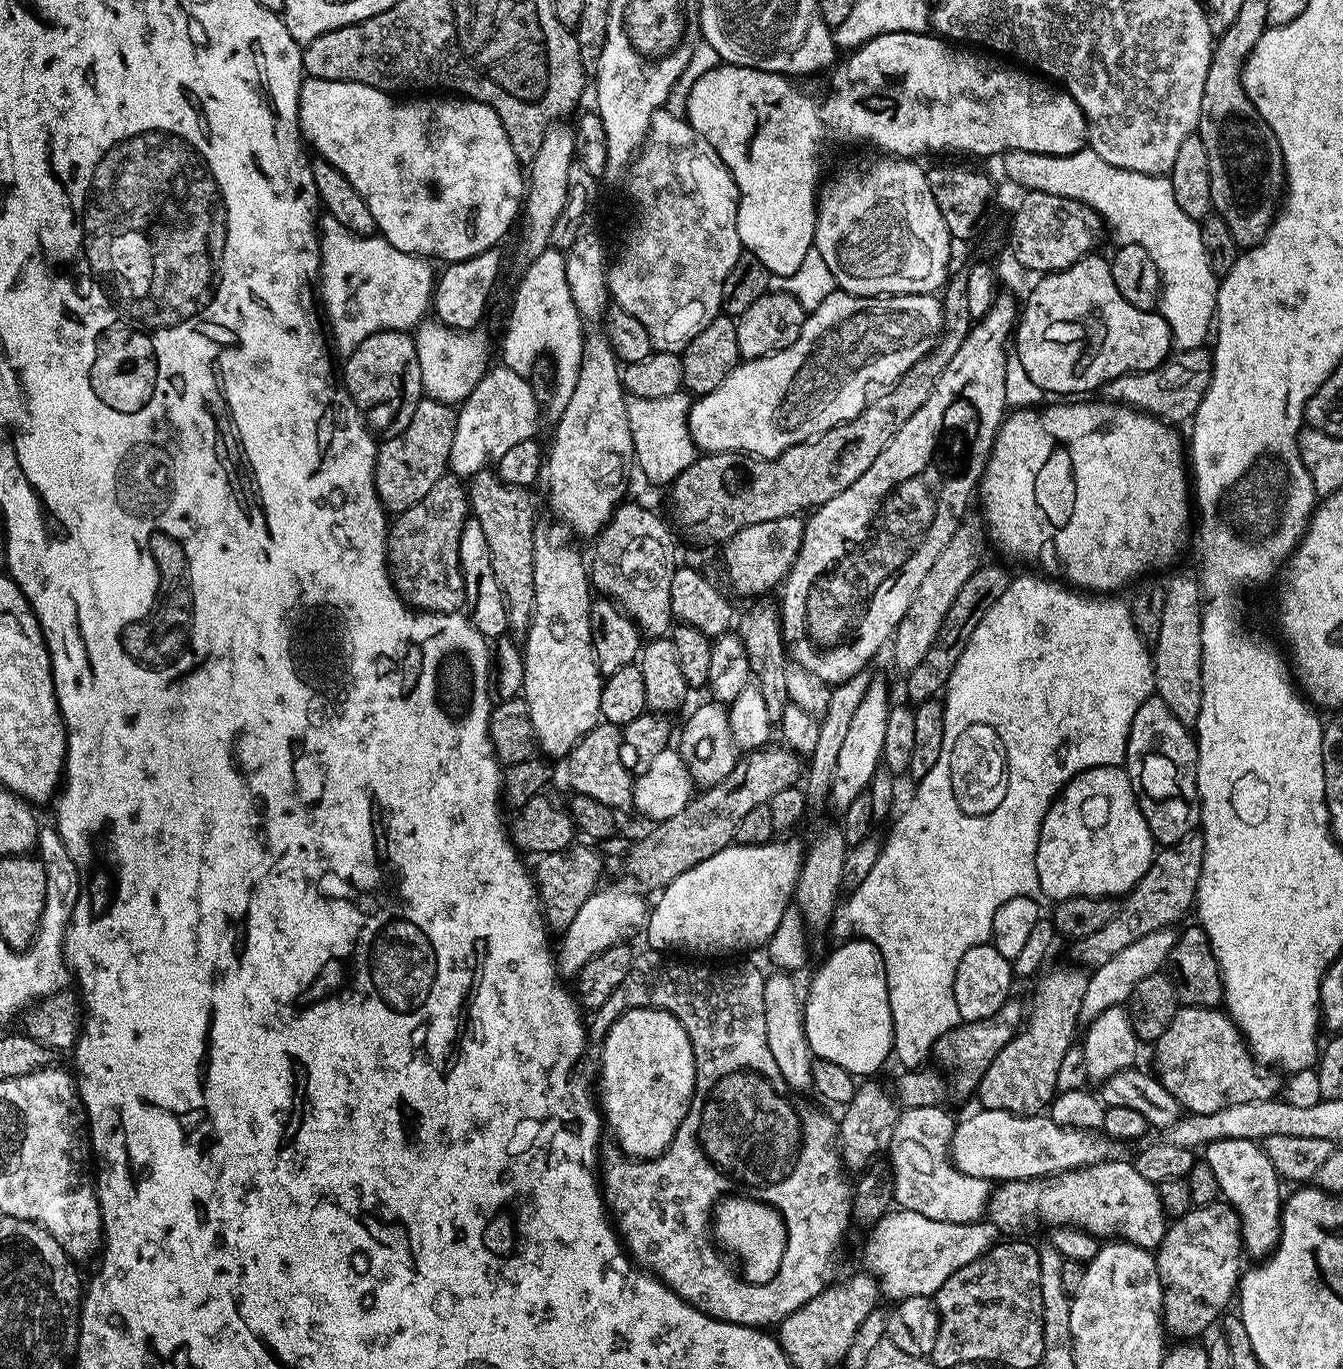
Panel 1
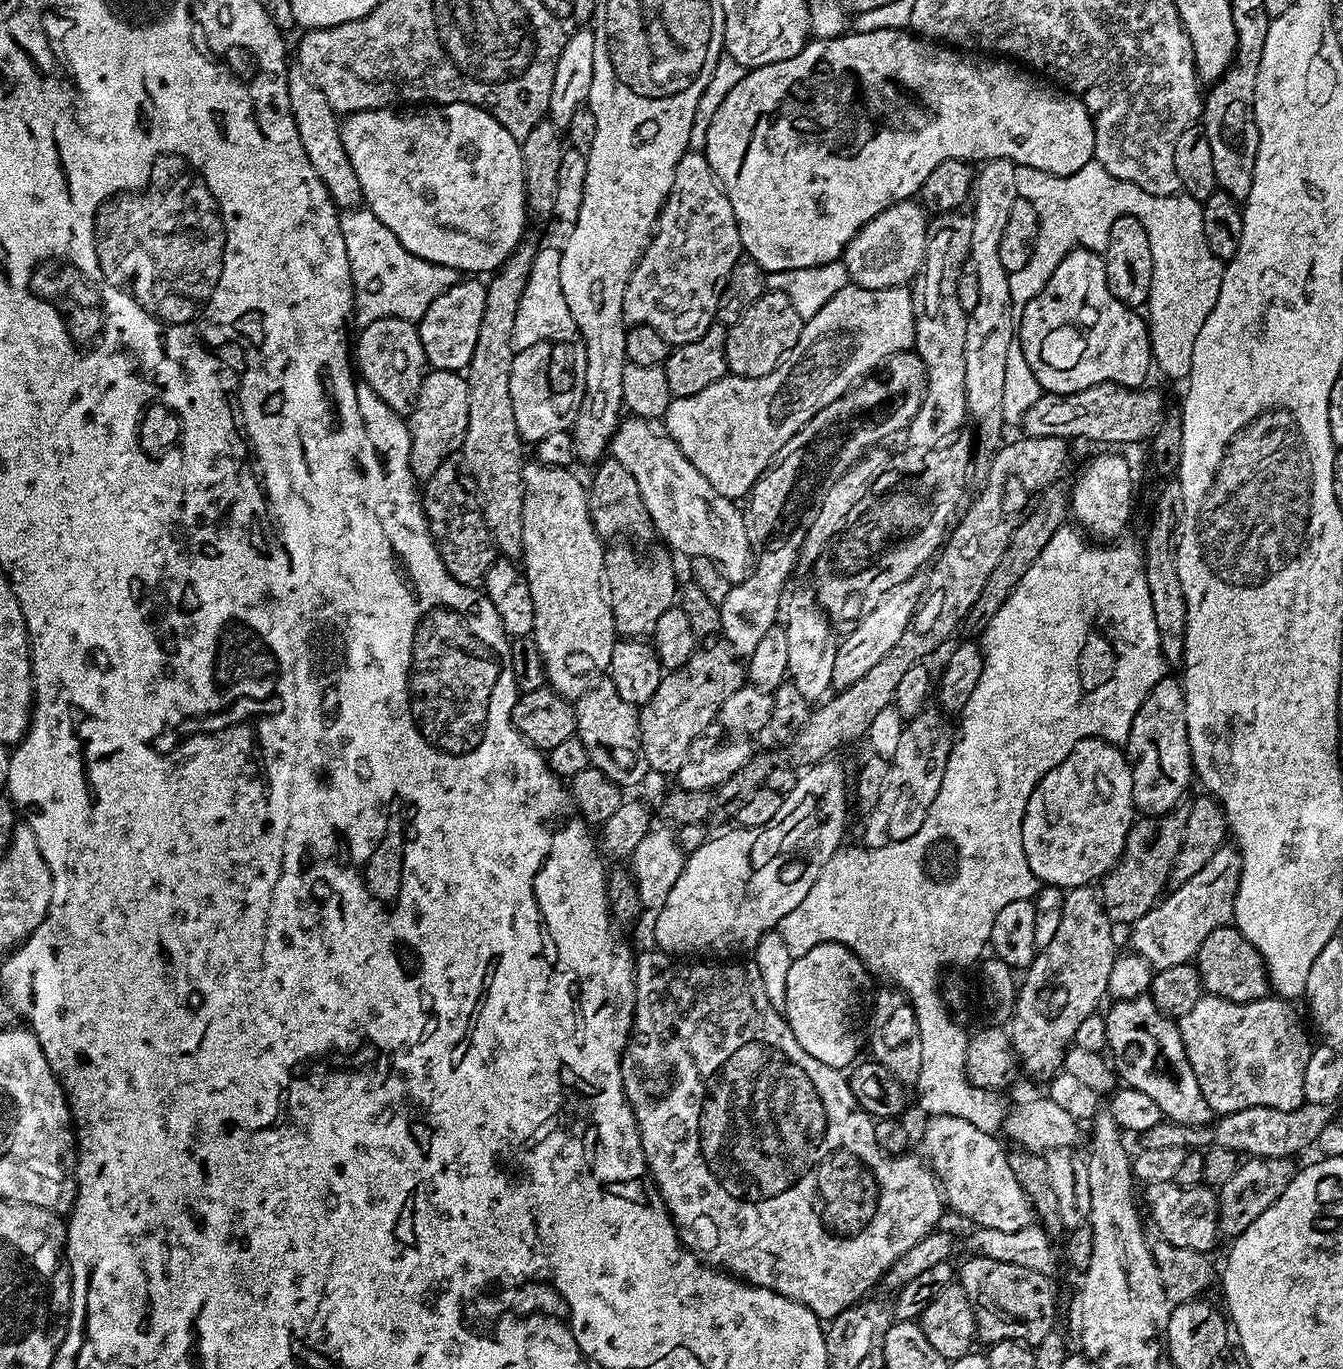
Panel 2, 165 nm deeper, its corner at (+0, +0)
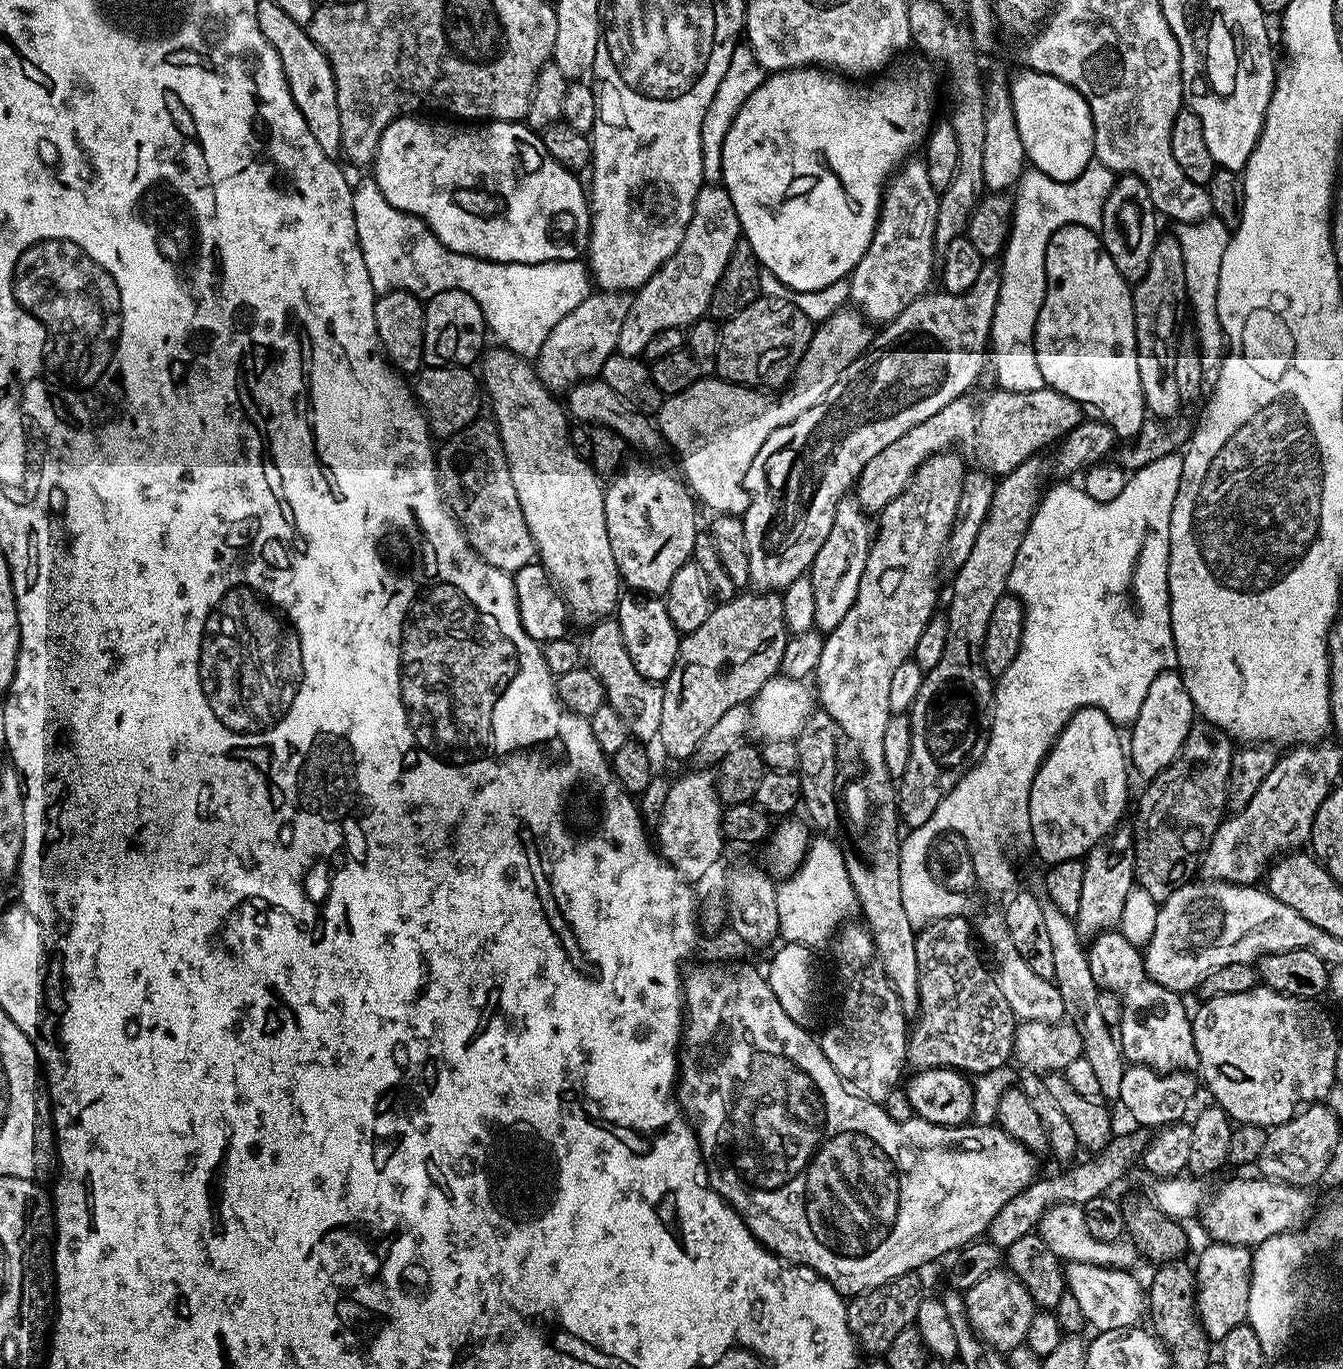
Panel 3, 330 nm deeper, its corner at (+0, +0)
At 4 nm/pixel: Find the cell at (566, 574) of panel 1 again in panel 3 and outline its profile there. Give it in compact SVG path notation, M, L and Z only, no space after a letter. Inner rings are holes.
M496 346L496 349L486 356L482 360L482 388L487 399L488 396L492 399L490 416L496 429L500 431L510 478L518 494L518 506L522 506L526 526L530 526L539 563L544 565L552 583L560 589L560 595L567 602L571 623L584 624L583 626L597 624L599 620L615 613L622 595L620 571L614 562L614 550L610 550L610 534L606 530L601 477L572 445L570 417L565 405L561 401L559 404L556 401L559 399L548 391L538 378L535 367L525 357L515 356L510 349L503 346Z

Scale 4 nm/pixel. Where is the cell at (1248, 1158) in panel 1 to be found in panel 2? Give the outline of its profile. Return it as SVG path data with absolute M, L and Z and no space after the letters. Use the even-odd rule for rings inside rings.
M1148 994L1135 996L1133 1000L1117 1000L1111 1006L1106 1012L1107 1051L1112 1052L1110 1064L1116 1076L1127 1087L1148 1095L1158 1105L1163 1119L1187 1128L1211 1125L1214 1113L1206 1098L1202 1098L1202 1086L1198 1086L1190 1058L1186 1058L1179 1023L1173 1017L1164 1016Z

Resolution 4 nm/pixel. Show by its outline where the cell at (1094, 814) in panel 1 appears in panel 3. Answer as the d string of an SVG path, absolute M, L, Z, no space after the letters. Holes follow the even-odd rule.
M1078 710L1070 718L1068 725L1060 731L1060 737L1036 771L1028 799L1028 821L1032 827L1030 841L1036 847L1037 854L1045 860L1045 865L1087 857L1088 851L1123 821L1120 819L1123 818L1124 807L1128 804L1130 760L1126 755L1126 744L1122 736L1120 740L1120 732L1121 729L1102 710Z

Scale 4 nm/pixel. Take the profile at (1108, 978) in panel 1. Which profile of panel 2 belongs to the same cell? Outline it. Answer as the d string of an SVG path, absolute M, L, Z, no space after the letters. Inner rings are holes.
M1232 846L1220 848L1218 854L1214 854L1214 858L1210 858L1210 862L1206 862L1206 866L1194 874L1194 878L1185 884L1175 885L1160 903L1130 925L1131 951L1147 958L1156 970L1189 963L1202 942L1206 942L1206 934L1210 934L1210 930L1218 930L1233 923L1239 885L1239 851Z

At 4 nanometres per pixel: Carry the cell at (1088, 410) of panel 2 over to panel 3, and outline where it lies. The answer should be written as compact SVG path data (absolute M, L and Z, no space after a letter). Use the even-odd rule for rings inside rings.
M1047 386L1032 393L994 390L981 400L972 399L971 395L960 396L950 402L950 406L942 406L938 414L926 418L926 422L918 422L914 430L902 434L898 442L890 442L886 450L866 462L855 482L858 499L865 512L879 514L892 499L898 498L907 490L916 468L932 455L956 449L965 457L977 456L979 467L999 478L1010 474L1010 470L1026 462L1026 458L1037 455L1047 444L1055 445L1082 423L1082 405Z

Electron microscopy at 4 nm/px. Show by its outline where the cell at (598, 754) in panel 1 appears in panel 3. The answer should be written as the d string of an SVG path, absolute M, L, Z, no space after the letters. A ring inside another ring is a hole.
M615 618L599 620L587 629L586 664L602 682L604 699L628 724L628 731L637 741L655 741L662 726L662 698L664 689L657 681L642 678L630 662L630 654L622 640L620 621Z

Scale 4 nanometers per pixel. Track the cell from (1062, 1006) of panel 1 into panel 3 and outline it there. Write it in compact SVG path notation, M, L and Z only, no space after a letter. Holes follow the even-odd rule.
M1120 826L1094 845L1084 860L1082 898L1078 901L1078 914L1074 918L1076 933L1081 938L1095 938L1105 930L1115 929L1122 918L1122 906L1126 906L1126 894L1132 891L1135 879L1132 829Z

